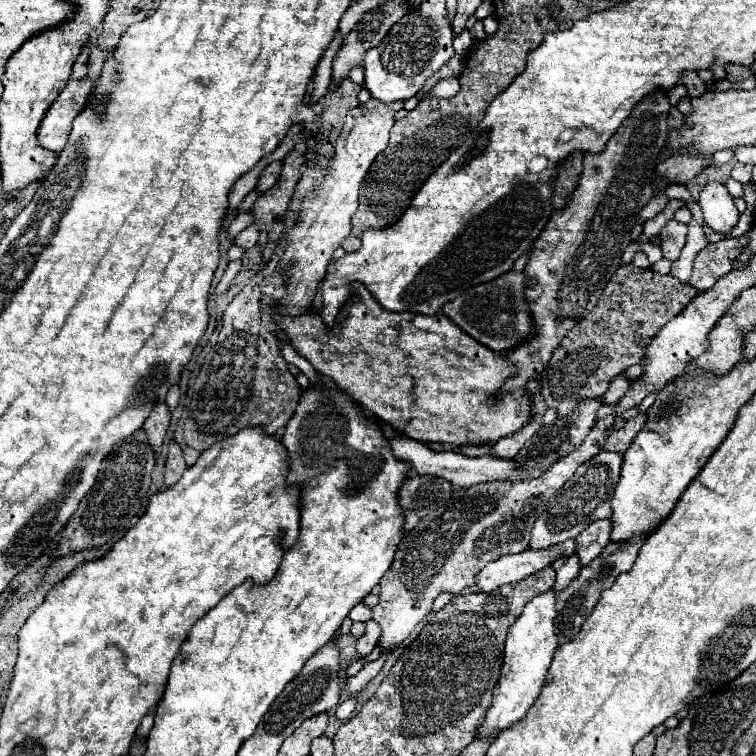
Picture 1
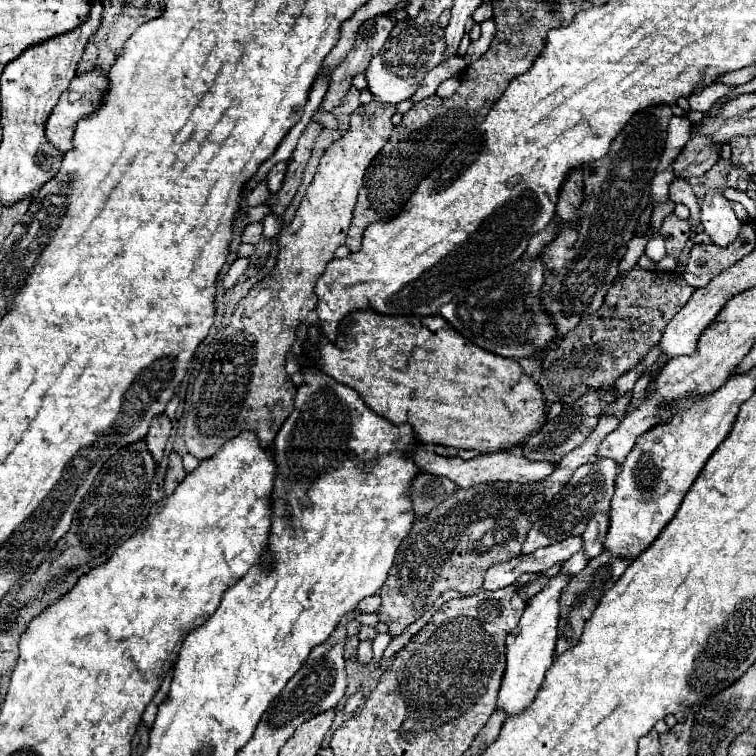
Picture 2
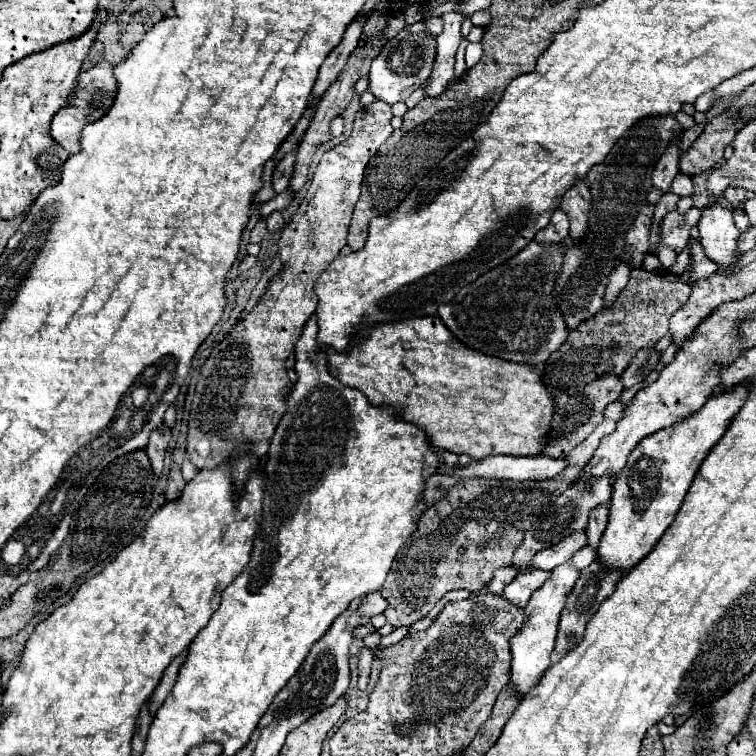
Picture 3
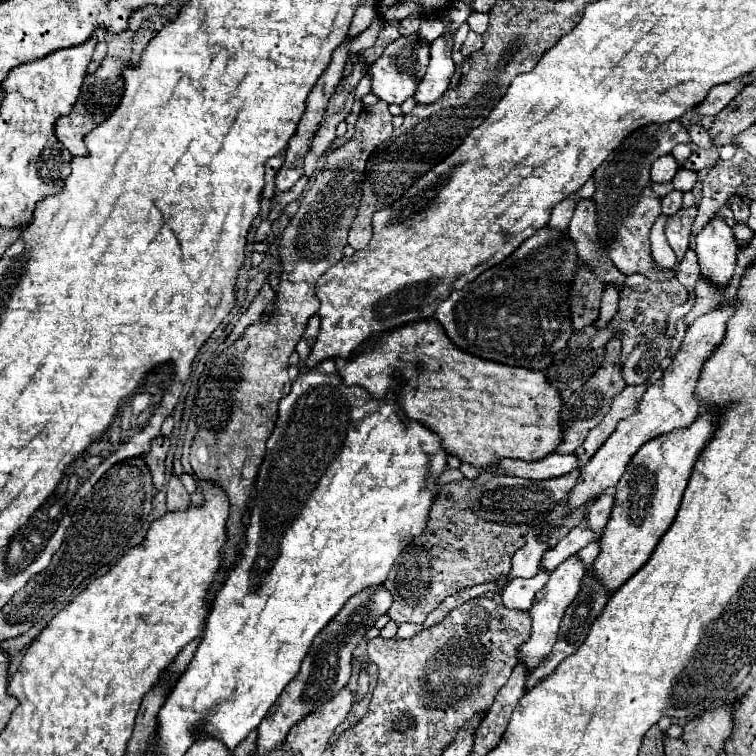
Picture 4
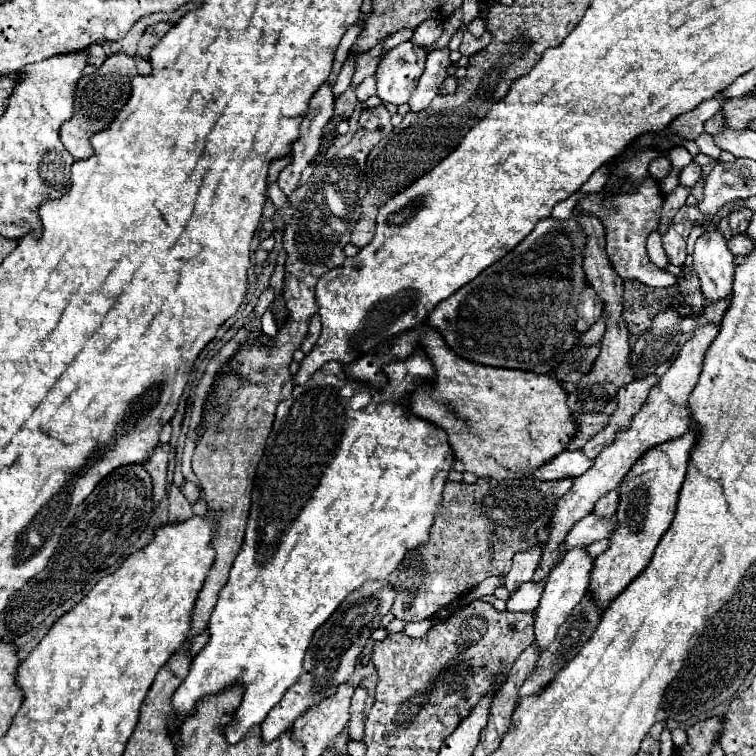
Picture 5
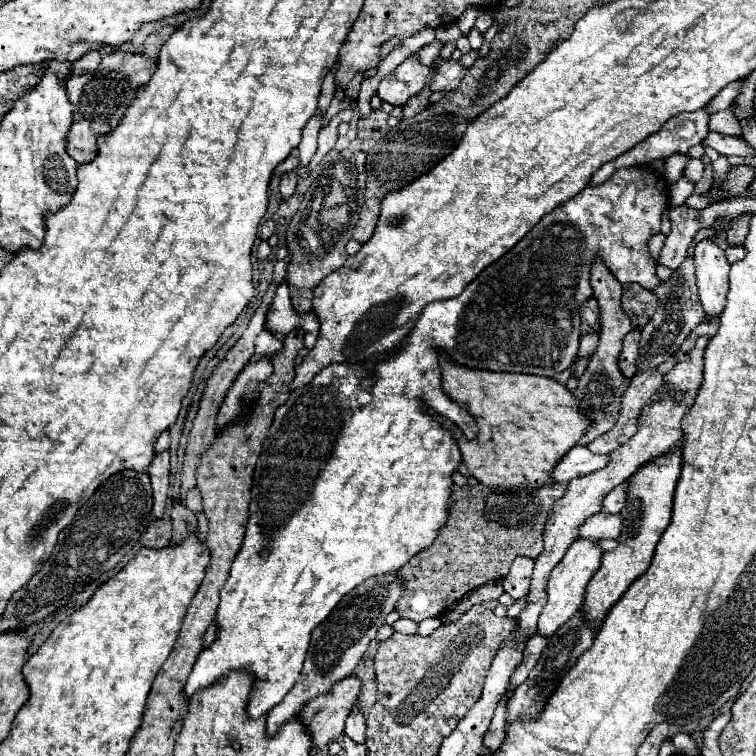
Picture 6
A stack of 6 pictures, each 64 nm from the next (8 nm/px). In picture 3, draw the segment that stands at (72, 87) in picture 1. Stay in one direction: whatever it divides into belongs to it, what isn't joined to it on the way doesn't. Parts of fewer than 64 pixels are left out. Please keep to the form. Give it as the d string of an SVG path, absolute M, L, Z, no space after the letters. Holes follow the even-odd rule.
M102 60L94 68L82 72L82 76L78 76L76 92L68 98L68 104L64 108L60 108L54 114L54 118L52 118L52 124L50 124L50 136L52 136L52 140L58 142L70 154L80 152L78 136L80 136L82 126L104 116L104 112L114 102L114 92L116 92L116 80L114 80L114 74L112 74L112 64L108 64L108 62Z

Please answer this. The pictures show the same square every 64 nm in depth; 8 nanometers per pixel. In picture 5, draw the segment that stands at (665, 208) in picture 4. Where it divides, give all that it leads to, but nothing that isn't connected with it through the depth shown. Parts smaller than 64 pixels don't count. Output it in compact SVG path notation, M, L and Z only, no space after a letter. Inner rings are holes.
M678 186L674 192L670 192L670 194L666 194L666 196L664 196L659 224L660 234L663 235L667 232L668 226L674 217L674 214L676 214L676 212L684 206L684 202L686 202L688 194L690 194L690 190L688 190L688 188Z

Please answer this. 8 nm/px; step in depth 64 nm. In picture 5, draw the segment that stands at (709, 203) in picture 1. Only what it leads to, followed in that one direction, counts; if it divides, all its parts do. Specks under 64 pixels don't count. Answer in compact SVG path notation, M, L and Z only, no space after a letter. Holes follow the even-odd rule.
M718 228L704 232L696 242L692 258L704 298L708 302L726 298L732 292L734 278L734 254L728 248L726 236Z

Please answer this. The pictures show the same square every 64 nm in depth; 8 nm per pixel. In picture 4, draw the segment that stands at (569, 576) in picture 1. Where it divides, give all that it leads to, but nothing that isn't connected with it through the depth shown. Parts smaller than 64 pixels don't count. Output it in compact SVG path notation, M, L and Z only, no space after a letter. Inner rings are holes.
M592 542L592 544L588 544L586 548L582 548L576 556L580 558L580 562L582 562L584 566L590 566L590 564L596 560L598 552L600 552L600 544L598 544L598 542Z

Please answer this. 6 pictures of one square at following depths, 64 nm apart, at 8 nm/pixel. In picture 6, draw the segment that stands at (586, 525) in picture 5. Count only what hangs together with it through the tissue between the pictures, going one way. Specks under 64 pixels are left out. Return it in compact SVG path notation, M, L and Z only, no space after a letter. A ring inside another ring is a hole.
M598 512L590 516L578 530L578 538L586 540L600 540L600 538L618 538L622 530L620 514L606 514Z

